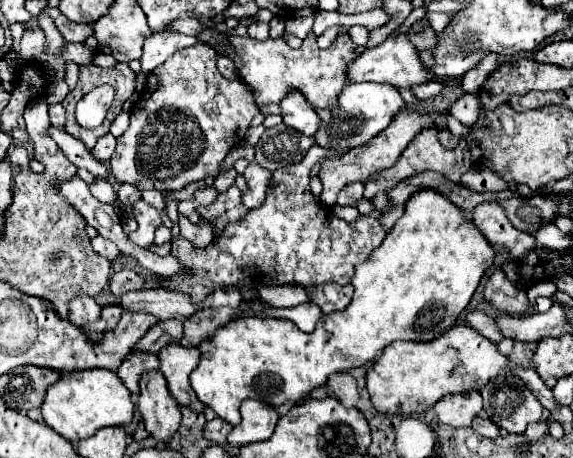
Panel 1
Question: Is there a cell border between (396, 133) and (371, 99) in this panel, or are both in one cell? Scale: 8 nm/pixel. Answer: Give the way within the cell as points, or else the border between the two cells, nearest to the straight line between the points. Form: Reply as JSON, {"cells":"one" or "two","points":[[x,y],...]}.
{"cells":"two","points":[[357,147],[366,145],[368,141],[371,141],[371,138],[383,133],[383,130],[386,130],[387,126],[391,125],[395,116],[407,108]]}

